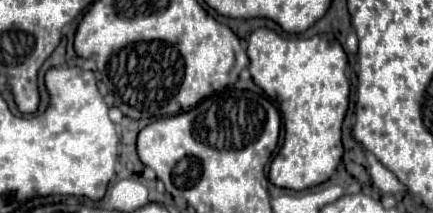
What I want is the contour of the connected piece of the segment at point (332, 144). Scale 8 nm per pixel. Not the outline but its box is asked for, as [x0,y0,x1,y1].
[247,28,349,190]

